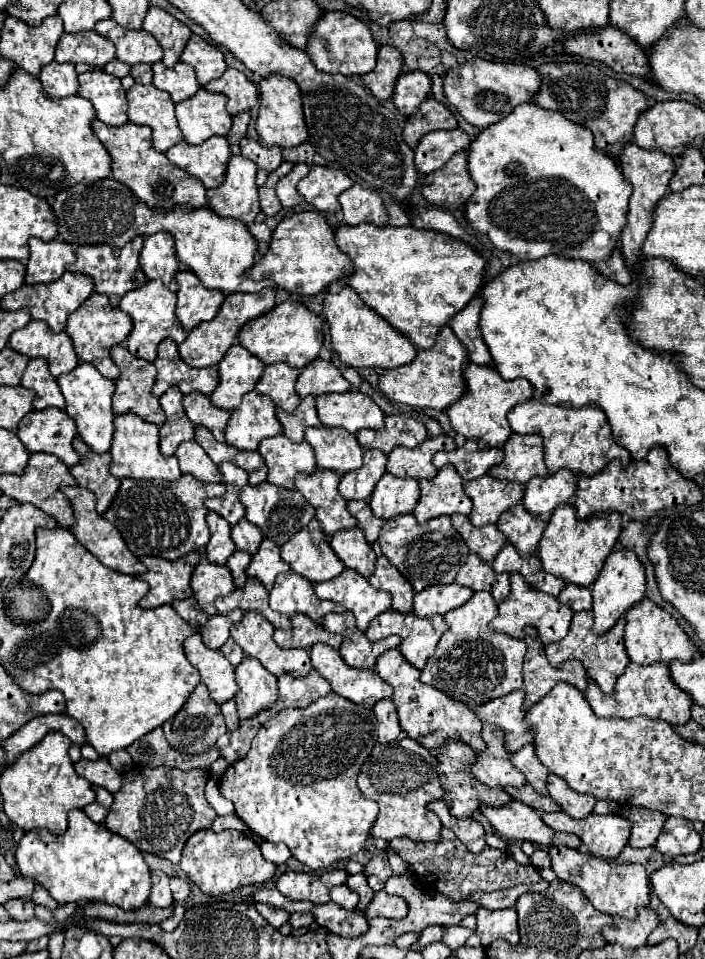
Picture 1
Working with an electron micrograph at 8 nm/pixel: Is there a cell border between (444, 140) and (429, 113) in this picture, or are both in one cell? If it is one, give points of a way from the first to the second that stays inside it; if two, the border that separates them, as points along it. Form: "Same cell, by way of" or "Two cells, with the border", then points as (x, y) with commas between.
Two cells, with the border (414, 150), (423, 135), (431, 131), (458, 128)

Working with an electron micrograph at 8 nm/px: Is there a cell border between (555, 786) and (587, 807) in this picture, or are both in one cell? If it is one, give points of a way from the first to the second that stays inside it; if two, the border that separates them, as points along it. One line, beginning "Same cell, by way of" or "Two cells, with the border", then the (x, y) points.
Same cell, by way of (578, 807)

